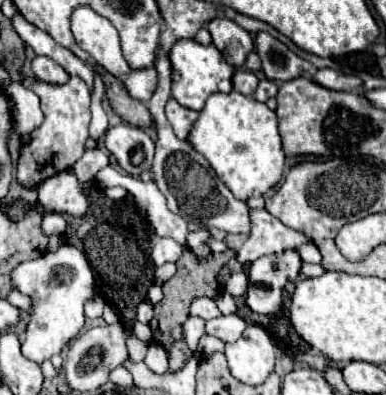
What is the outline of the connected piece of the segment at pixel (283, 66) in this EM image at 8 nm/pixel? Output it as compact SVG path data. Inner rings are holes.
M261 32L255 36L255 52L261 56L263 74L269 80L287 82L297 76L307 76L311 64L291 52L285 44L275 40L271 34Z

